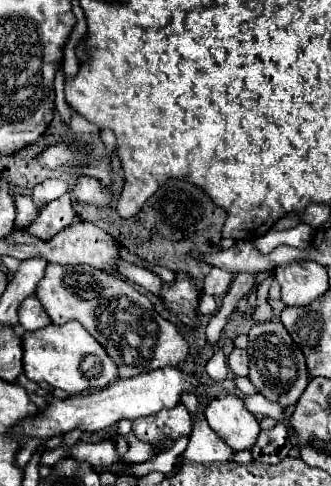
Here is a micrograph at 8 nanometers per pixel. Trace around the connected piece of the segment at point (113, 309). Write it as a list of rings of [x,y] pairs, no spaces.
[[[47,265],[35,295],[53,323],[61,325],[77,319],[95,337],[117,365],[119,379],[131,379],[161,367],[179,369],[189,357],[189,345],[177,325],[163,319],[145,295],[117,275],[91,269],[89,265]]]

